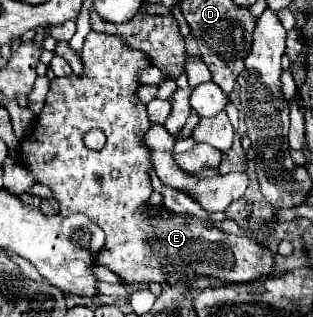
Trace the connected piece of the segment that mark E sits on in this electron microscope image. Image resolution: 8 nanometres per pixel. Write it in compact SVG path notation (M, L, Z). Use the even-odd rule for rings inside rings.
M89 32L81 50L83 74L71 74L65 78L53 78L49 86L49 94L41 114L35 120L33 134L20 143L19 160L23 162L29 176L33 176L39 184L51 188L53 198L59 202L59 216L85 214L95 220L95 224L105 232L105 246L97 252L95 262L107 266L113 274L117 274L125 284L181 284L191 282L201 276L217 278L225 284L243 284L257 278L263 278L271 272L273 254L263 244L231 236L221 232L217 226L201 220L193 214L175 214L165 206L151 206L147 200L153 194L151 186L151 148L145 146L143 136L151 128L147 108L137 96L139 74L147 68L149 56L145 52L133 50L123 36L105 34L105 32ZM101 128L107 134L107 144L103 150L93 152L83 146L83 134L87 130Z

